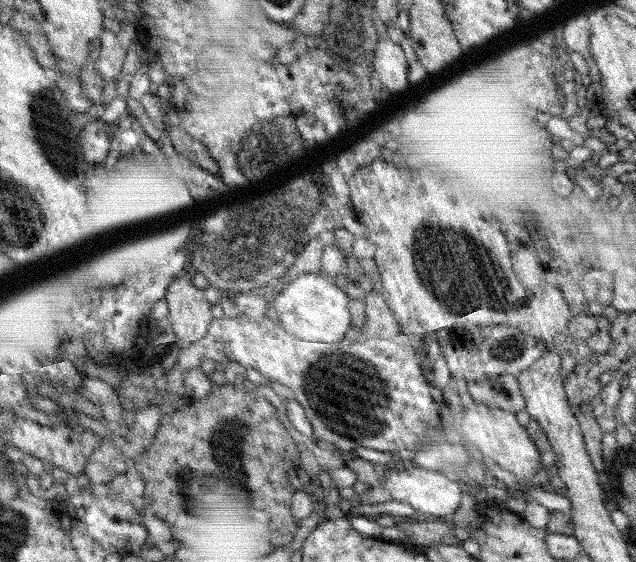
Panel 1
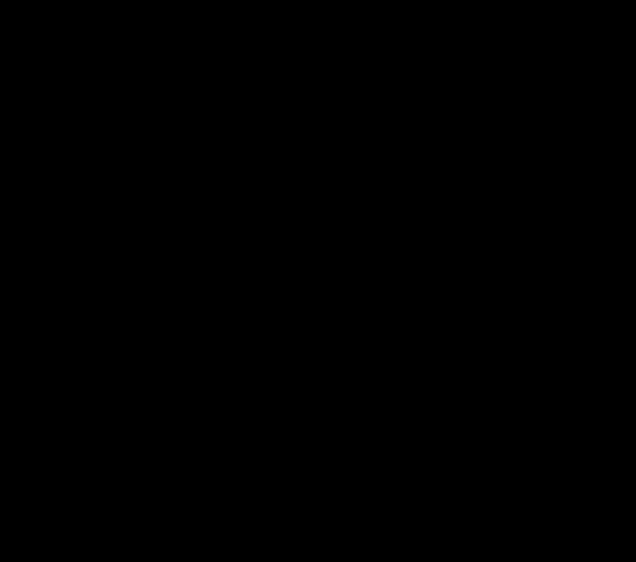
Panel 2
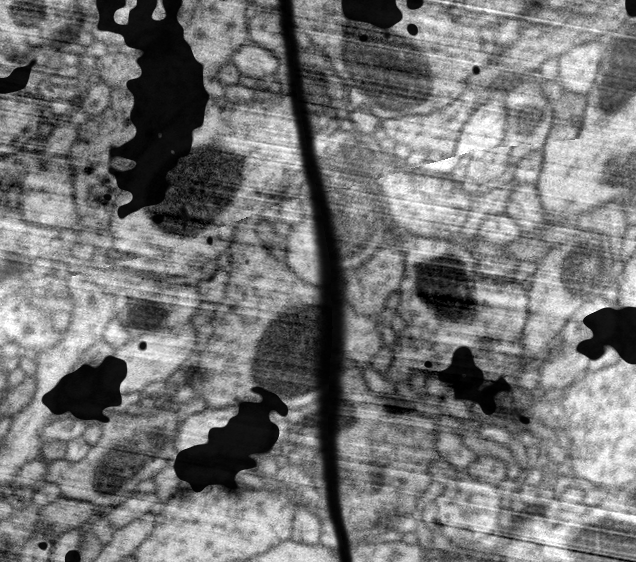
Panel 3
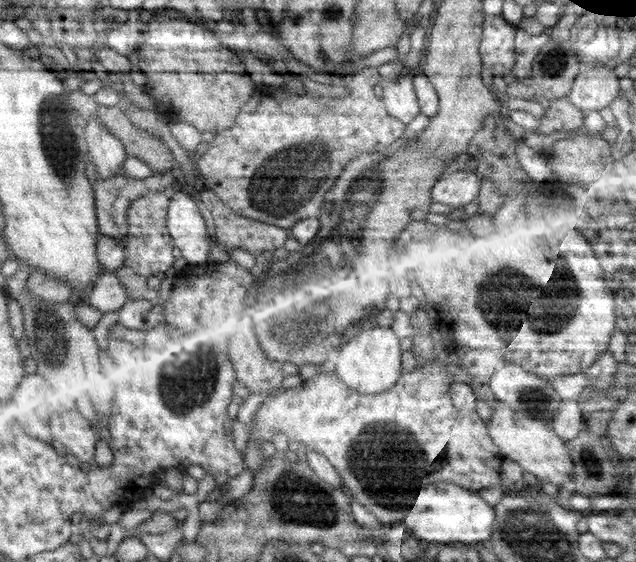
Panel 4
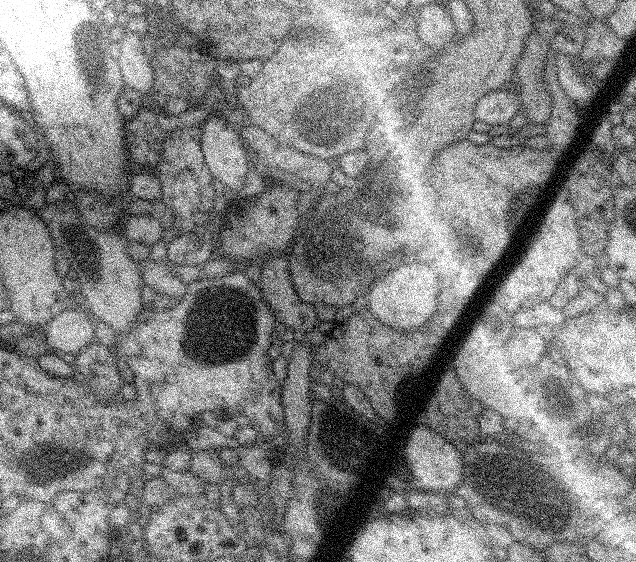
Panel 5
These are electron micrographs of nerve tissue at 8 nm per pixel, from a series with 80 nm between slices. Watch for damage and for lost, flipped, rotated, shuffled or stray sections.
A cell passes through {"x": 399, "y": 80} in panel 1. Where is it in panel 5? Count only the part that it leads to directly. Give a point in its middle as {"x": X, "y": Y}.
{"x": 435, "y": 28}

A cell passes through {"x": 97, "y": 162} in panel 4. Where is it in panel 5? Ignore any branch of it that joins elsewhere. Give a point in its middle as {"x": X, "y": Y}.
{"x": 137, "y": 73}

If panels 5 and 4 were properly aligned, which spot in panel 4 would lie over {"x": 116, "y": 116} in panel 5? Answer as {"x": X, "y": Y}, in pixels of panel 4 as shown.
{"x": 78, "y": 184}

